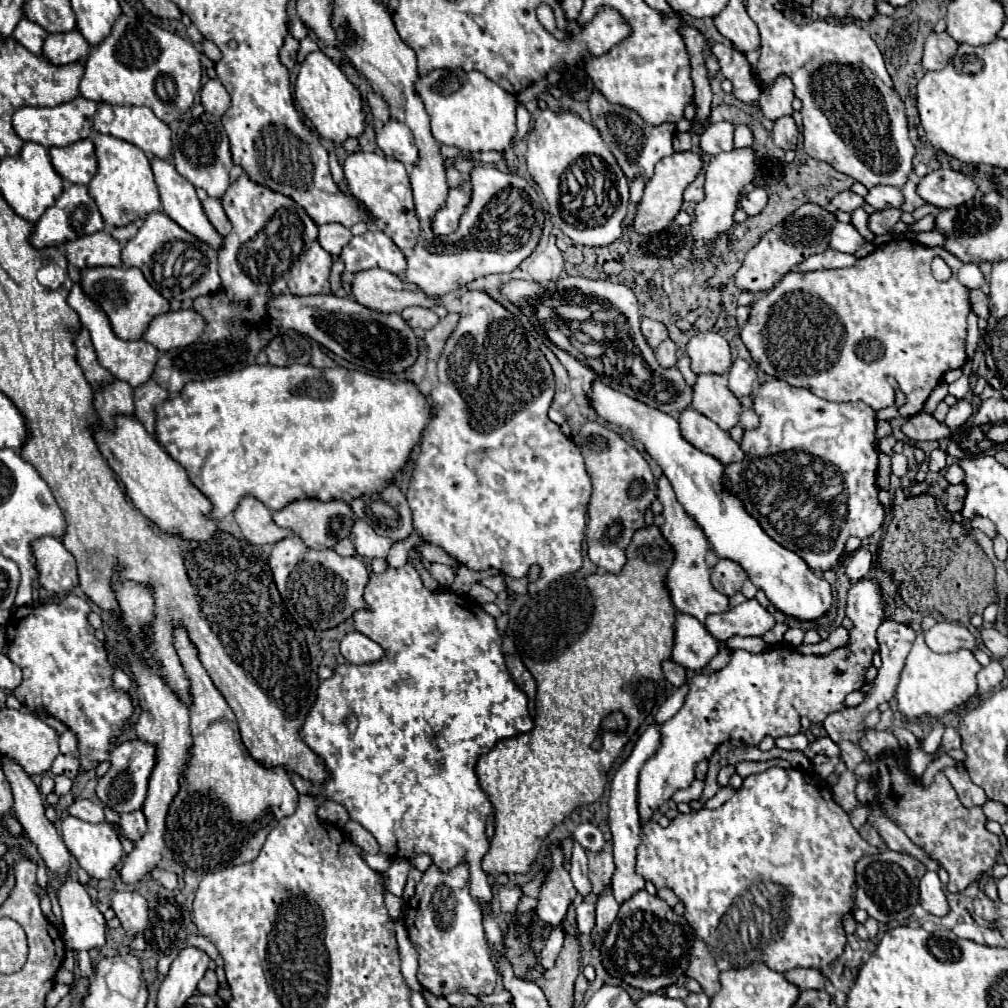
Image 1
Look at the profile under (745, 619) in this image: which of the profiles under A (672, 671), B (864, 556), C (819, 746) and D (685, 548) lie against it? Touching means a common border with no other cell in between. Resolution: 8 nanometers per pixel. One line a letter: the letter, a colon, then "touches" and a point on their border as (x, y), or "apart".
A: apart
B: apart
C: apart
D: touches (715, 613)

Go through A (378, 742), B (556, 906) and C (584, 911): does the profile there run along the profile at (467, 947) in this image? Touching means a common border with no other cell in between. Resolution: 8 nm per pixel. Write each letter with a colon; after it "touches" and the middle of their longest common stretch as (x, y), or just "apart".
A: touches (469, 879)
B: apart
C: apart

